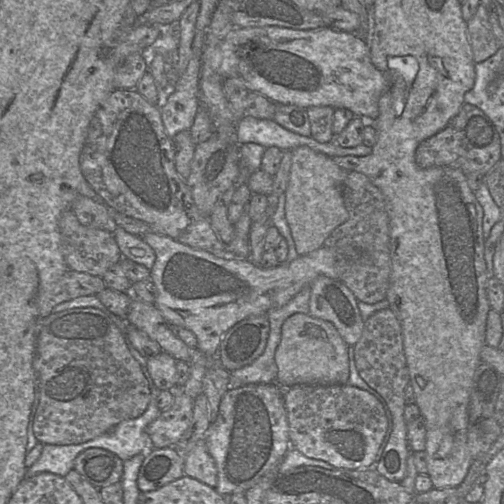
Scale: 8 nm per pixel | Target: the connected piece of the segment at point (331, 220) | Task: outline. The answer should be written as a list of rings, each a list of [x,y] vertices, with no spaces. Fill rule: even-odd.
[[[304,145],[292,150],[290,176],[284,193],[285,217],[299,256],[307,255],[323,247],[330,233],[348,219],[343,200],[343,186],[348,172],[340,168],[331,157],[308,146]]]

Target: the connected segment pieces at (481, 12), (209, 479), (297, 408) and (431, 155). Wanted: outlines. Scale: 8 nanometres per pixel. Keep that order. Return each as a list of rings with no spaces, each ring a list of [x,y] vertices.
[[[479,4],[467,24],[473,60],[475,64],[483,62],[496,53],[498,44],[488,20],[488,12],[482,4]]]
[[[205,440],[199,441],[184,459],[184,475],[211,488],[217,485],[216,464],[209,454]]]
[[[347,384],[295,385],[284,390],[289,439],[293,448],[309,458],[325,461],[333,468],[356,470],[373,463],[388,428],[384,406],[375,395]]]
[[[466,103],[442,130],[423,140],[415,151],[415,161],[421,168],[449,166],[460,169],[466,175],[473,172],[486,175],[499,159],[501,159],[501,143],[495,126],[481,109]]]

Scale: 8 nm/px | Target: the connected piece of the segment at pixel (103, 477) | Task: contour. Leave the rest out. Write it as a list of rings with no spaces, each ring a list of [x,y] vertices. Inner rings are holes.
[[[89,448],[81,452],[74,461],[73,469],[94,487],[103,487],[120,482],[124,461],[102,448]]]

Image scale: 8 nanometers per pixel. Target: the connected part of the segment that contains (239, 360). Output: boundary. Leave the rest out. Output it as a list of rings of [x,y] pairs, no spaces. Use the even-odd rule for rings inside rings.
[[[267,314],[252,316],[235,324],[221,340],[219,363],[229,372],[251,364],[263,353],[268,336]]]

